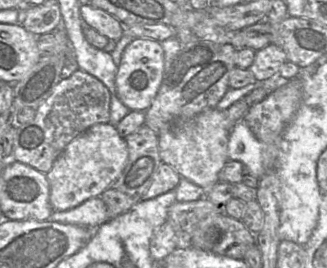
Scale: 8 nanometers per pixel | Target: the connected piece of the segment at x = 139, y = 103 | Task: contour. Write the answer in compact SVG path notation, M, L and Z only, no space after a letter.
M135 38L124 50L115 84L120 101L131 111L145 112L152 104L165 71L164 49L153 39Z

